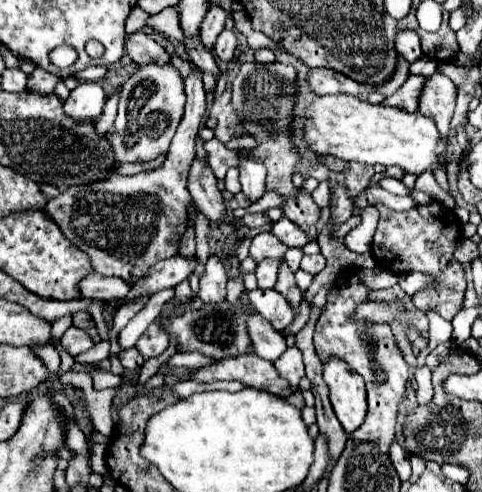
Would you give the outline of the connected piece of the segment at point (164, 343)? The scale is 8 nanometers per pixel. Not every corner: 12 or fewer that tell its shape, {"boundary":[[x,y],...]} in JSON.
{"boundary":[[152,323],[136,345],[144,359],[168,347],[168,333]]}

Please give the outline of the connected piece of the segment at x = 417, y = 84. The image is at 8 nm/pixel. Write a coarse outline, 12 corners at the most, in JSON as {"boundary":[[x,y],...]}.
{"boundary":[[410,75],[384,105],[414,113],[426,77]]}

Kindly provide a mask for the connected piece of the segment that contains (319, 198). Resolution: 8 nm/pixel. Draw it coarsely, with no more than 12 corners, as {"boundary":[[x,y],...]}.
{"boundary":[[322,181],[312,191],[318,207],[326,207],[330,199],[328,183]]}

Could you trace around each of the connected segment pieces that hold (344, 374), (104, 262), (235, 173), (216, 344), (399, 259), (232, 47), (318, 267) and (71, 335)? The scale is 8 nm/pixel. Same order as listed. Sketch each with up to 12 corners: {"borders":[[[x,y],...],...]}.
{"borders":[[[324,363],[334,413],[346,433],[366,417],[362,377],[348,363]],[[202,75],[158,169],[68,187],[42,211],[100,275],[180,251]],[[239,169],[226,173],[226,191],[241,191]],[[248,295],[170,315],[180,353],[244,355]],[[436,199],[376,205],[372,255],[396,275],[434,275],[414,307],[447,321],[466,277],[456,213]],[[224,29],[216,41],[216,55],[232,61],[236,51],[234,31]],[[304,255],[302,269],[318,275],[326,267],[326,259],[318,255]],[[70,329],[62,335],[62,347],[72,357],[92,349],[86,331]]]}

